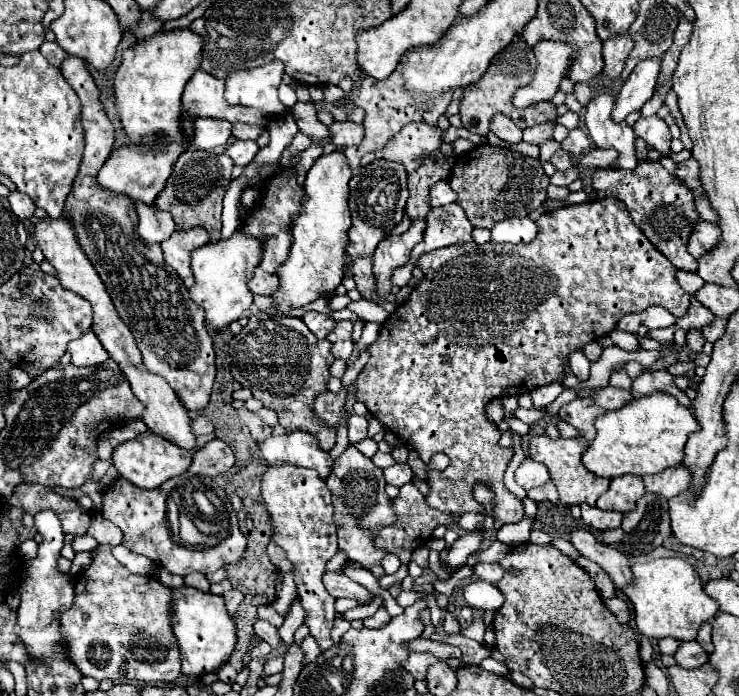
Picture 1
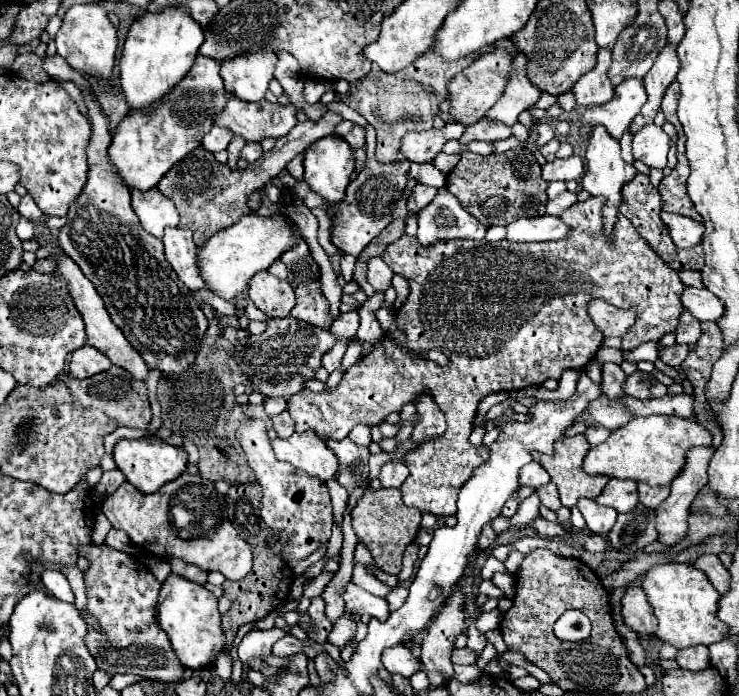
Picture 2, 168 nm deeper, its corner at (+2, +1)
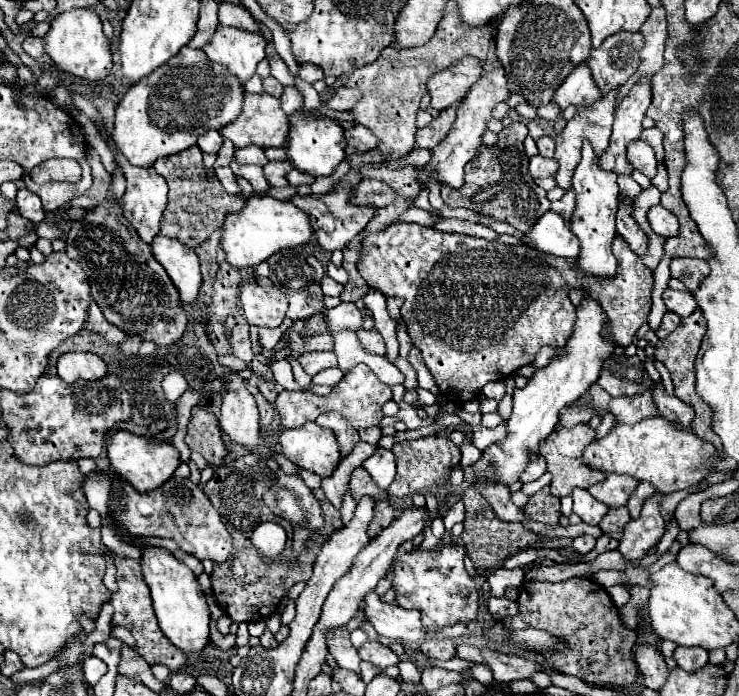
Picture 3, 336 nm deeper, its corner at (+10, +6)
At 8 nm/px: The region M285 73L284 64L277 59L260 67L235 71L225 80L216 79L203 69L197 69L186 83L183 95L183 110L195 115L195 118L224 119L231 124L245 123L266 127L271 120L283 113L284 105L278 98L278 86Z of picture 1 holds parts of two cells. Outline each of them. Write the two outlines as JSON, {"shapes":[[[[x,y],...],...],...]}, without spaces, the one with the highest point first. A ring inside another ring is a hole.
{"shapes":[[[[277,59],[260,67],[235,71],[225,79],[226,102],[275,117],[285,110],[278,98],[278,86],[284,73],[284,64]]],[[[197,69],[186,83],[182,106],[195,118],[224,119],[231,124],[266,127],[271,120],[271,115],[263,114],[260,110],[229,105],[225,99],[225,80],[216,79],[203,69]]]]}

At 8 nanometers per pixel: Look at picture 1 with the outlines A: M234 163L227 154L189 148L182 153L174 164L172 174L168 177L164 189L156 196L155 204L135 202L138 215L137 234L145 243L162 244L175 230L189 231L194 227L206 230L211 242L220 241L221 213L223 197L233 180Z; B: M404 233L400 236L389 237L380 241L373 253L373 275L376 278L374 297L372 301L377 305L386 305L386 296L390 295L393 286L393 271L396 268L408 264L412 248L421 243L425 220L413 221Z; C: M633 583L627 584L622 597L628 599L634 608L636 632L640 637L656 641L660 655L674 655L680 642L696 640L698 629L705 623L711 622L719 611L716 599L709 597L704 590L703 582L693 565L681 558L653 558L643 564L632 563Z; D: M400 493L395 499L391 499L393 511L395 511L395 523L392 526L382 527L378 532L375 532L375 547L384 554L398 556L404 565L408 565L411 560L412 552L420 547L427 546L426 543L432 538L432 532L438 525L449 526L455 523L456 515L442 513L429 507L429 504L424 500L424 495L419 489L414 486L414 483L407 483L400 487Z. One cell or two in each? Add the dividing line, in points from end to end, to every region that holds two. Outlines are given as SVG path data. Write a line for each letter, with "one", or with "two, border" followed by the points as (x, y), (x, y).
A: two, border (155, 204), (171, 215), (175, 229)
B: one
C: two, border (656, 641), (665, 636), (672, 636), (681, 641)
D: one

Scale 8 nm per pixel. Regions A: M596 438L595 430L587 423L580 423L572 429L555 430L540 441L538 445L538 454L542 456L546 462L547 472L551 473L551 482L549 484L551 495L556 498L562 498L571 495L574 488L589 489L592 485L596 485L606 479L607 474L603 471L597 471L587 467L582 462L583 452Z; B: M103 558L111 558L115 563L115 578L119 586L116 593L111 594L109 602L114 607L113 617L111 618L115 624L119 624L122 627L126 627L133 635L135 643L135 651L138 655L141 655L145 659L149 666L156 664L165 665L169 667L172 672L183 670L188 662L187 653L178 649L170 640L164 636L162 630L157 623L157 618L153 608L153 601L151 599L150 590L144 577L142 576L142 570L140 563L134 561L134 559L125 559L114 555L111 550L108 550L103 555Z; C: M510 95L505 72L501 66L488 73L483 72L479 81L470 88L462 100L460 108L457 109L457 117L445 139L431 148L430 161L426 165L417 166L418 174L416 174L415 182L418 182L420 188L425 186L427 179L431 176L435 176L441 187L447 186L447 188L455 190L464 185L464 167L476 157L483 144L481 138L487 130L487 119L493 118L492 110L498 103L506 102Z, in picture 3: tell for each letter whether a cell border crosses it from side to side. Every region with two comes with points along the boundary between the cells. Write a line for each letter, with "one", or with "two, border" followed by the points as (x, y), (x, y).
A: one
B: one
C: one

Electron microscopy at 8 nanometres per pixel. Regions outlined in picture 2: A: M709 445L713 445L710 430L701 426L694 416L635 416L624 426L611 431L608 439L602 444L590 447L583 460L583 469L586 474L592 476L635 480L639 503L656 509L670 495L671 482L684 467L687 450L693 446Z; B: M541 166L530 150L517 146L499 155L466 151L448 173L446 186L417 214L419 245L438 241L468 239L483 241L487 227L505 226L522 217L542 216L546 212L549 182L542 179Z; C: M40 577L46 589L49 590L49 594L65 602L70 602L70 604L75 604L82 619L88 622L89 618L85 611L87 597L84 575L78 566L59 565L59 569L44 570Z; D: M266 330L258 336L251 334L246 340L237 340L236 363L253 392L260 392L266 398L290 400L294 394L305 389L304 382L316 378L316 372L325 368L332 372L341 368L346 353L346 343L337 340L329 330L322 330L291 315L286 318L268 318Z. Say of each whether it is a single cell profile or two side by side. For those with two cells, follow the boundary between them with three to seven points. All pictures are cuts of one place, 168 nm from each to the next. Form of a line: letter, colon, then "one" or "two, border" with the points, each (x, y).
A: two, border (637, 482), (645, 481), (650, 485), (666, 483), (670, 485)
B: two, border (445, 186), (461, 205), (486, 227)
C: two, border (57, 569), (67, 579), (75, 597), (75, 603)
D: two, border (337, 340), (321, 358), (323, 366)

